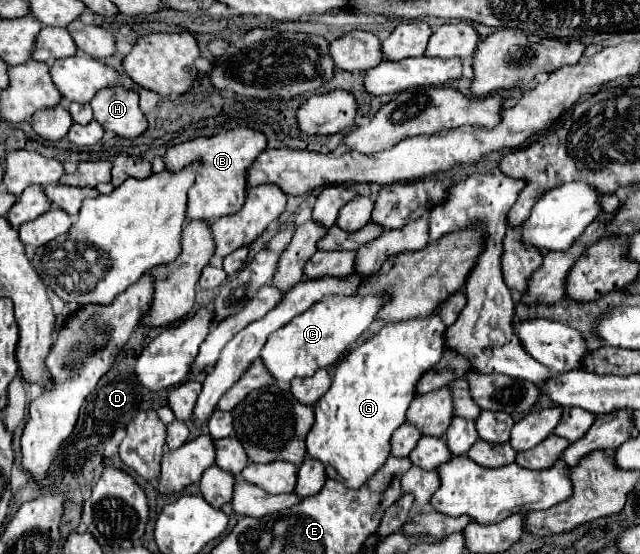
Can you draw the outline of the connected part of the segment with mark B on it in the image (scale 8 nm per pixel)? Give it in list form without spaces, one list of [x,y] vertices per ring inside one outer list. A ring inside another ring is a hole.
[[[240,126],[234,130],[222,130],[214,136],[200,136],[182,144],[172,146],[164,154],[166,170],[180,170],[190,164],[194,158],[202,158],[202,166],[194,186],[190,188],[188,198],[188,218],[190,220],[216,220],[226,214],[234,214],[242,208],[246,200],[246,186],[248,186],[248,170],[250,164],[266,150],[268,140],[266,134],[248,126]]]

